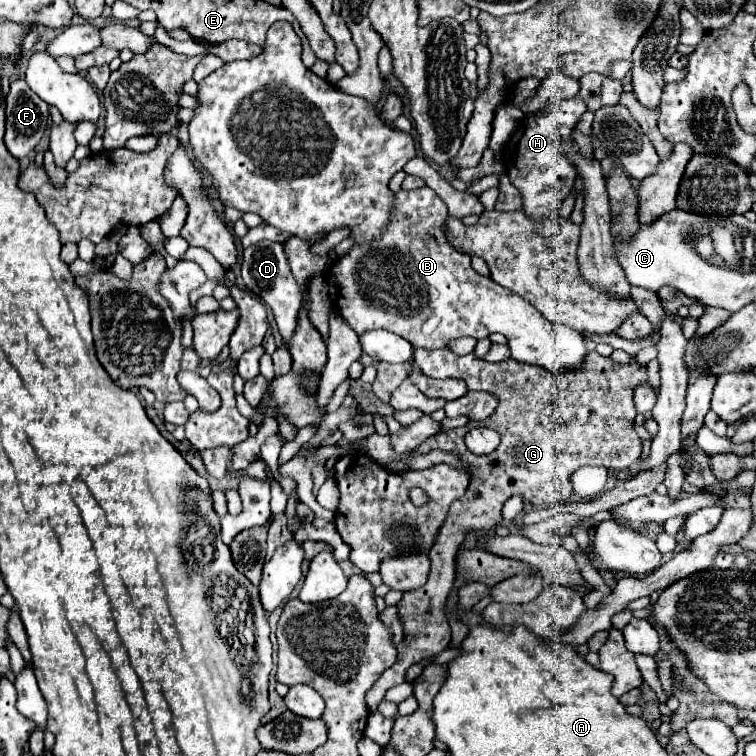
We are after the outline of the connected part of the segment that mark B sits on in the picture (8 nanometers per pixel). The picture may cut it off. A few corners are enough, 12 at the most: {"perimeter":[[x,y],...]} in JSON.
{"perimeter":[[430,187],[394,193],[378,247],[328,269],[358,335],[414,347],[502,333],[512,359],[580,369],[580,333],[470,267]]}

